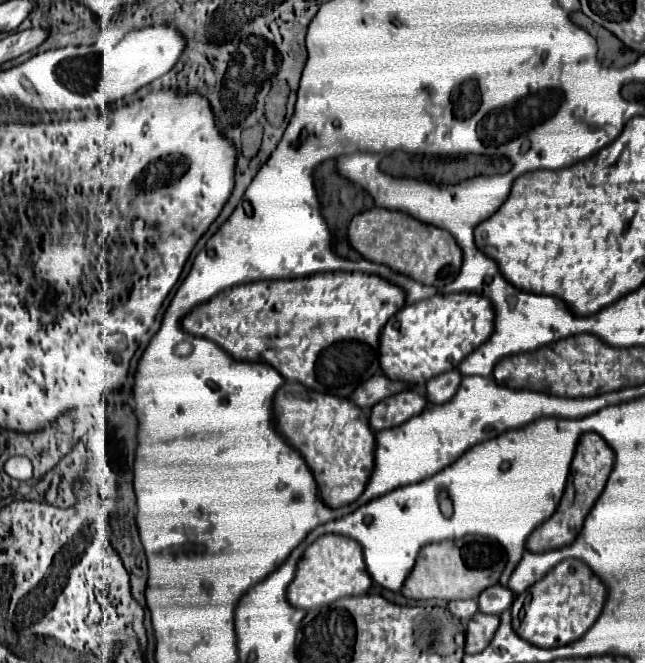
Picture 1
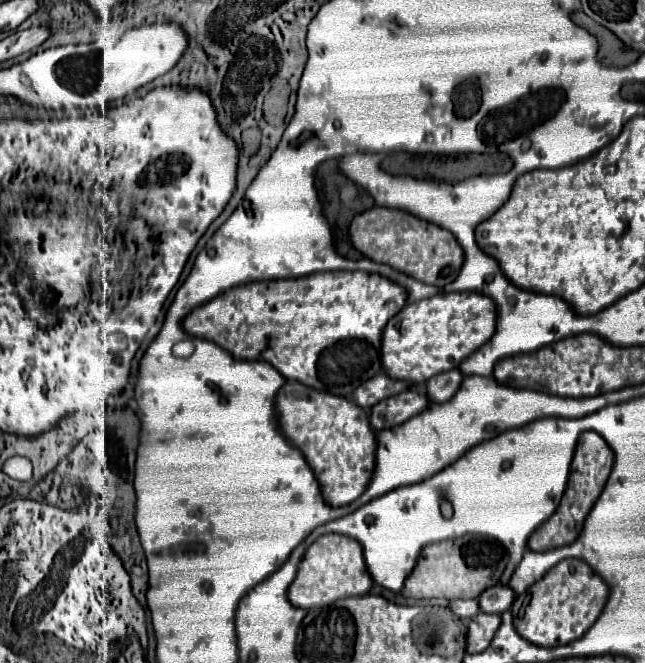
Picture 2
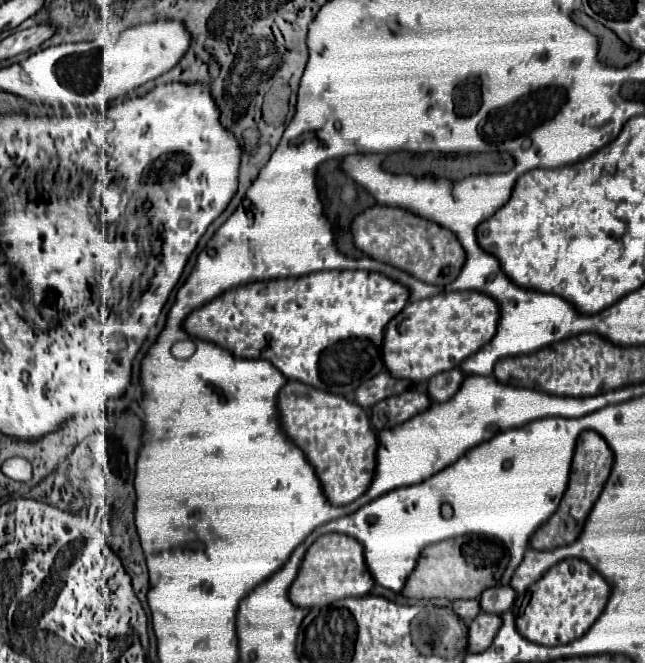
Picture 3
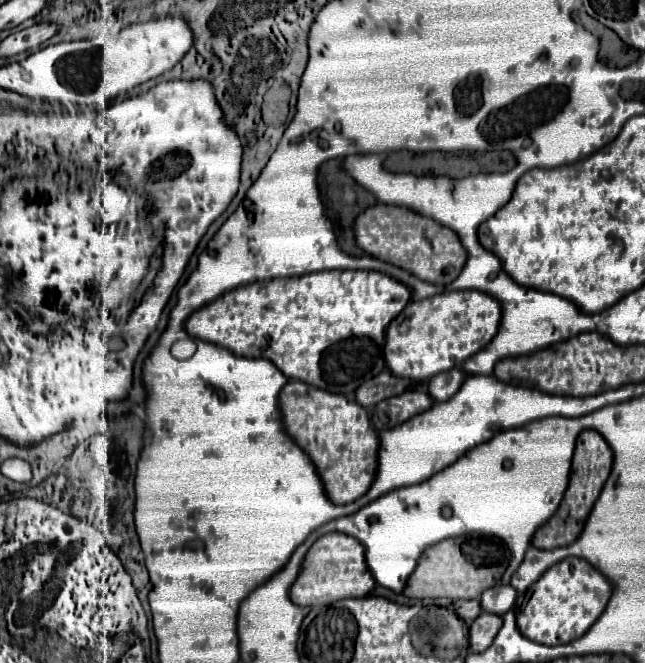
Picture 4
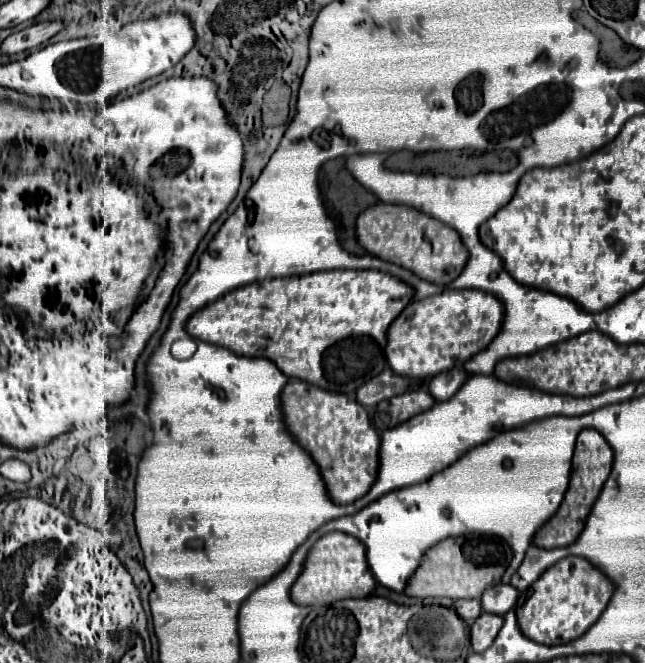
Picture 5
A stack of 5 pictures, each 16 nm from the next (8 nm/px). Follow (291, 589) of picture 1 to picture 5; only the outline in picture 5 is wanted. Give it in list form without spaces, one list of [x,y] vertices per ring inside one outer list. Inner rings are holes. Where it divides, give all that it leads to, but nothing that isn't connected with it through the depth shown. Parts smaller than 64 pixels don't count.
[[[332,532],[322,536],[308,552],[304,568],[290,590],[290,598],[300,606],[332,604],[342,598],[364,598],[376,586],[376,580],[366,564],[366,548],[360,540],[344,532]]]

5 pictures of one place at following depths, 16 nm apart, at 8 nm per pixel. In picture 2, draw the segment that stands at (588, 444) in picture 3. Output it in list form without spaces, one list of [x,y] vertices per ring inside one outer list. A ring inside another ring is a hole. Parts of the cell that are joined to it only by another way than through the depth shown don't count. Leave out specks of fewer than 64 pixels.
[[[584,432],[578,440],[578,446],[576,446],[576,454],[574,454],[574,460],[570,466],[568,486],[566,486],[566,492],[560,500],[560,506],[540,528],[536,528],[532,532],[532,536],[528,538],[530,550],[546,552],[546,550],[554,550],[560,546],[568,546],[578,538],[588,512],[592,510],[594,502],[598,500],[598,496],[600,496],[600,492],[608,480],[612,464],[614,464],[614,452],[604,442],[604,438],[596,432]]]

